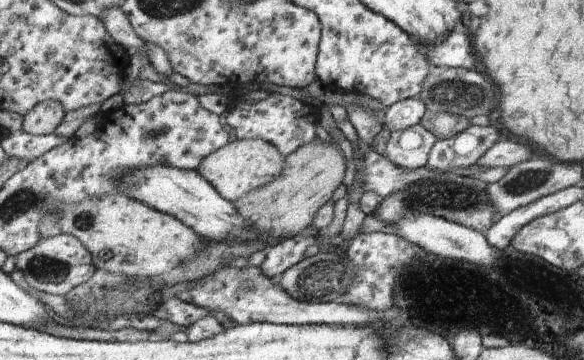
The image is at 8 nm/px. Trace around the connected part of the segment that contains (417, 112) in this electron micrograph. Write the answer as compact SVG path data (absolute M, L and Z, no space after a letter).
M419 97L396 102L384 113L384 128L389 132L404 131L413 125L420 124L426 112L427 104Z

